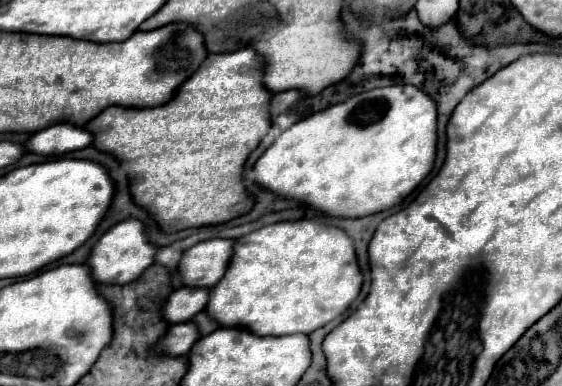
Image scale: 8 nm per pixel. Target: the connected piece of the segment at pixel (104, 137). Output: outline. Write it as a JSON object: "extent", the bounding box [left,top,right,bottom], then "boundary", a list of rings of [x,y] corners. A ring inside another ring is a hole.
{"extent":[85,48,273,234],"boundary":[[[253,48],[209,54],[199,70],[183,86],[179,86],[177,94],[167,104],[155,108],[109,106],[85,126],[95,136],[95,148],[111,152],[127,164],[133,176],[133,200],[151,212],[163,232],[169,234],[183,228],[221,224],[235,218],[235,206],[243,212],[253,208],[255,200],[243,186],[243,168],[251,152],[271,128],[267,106],[271,106],[273,92],[265,88],[263,74],[265,62]]]}

